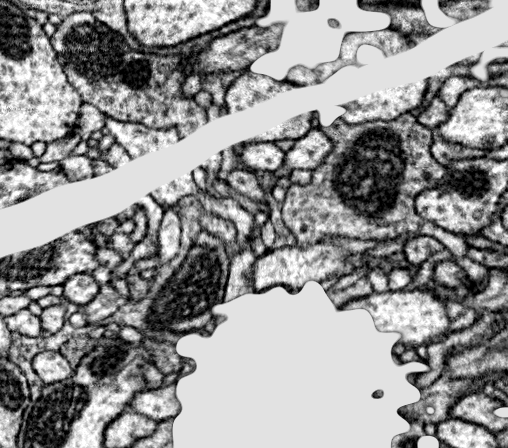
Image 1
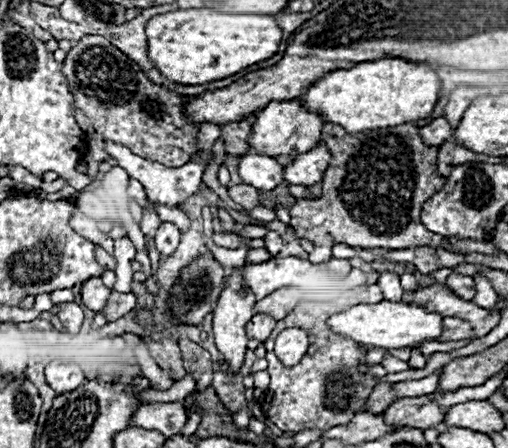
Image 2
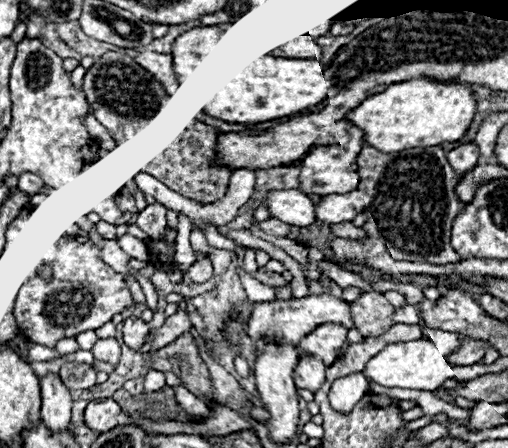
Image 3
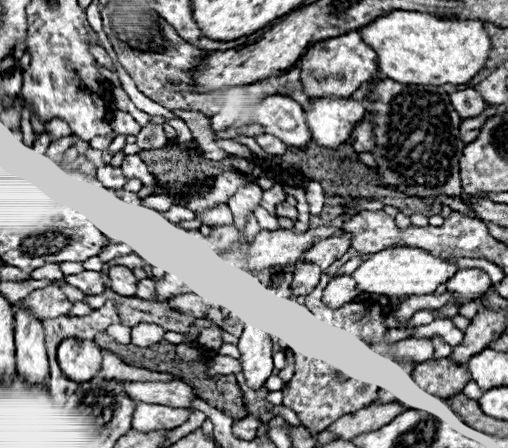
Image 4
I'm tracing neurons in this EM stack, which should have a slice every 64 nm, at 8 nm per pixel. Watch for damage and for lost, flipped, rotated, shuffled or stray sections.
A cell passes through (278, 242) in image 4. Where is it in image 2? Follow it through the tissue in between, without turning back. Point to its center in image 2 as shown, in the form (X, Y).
(281, 272)

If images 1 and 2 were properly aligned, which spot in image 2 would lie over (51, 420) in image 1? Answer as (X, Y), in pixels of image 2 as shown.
(64, 430)

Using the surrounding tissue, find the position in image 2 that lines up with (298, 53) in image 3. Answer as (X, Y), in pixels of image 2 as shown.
(250, 7)

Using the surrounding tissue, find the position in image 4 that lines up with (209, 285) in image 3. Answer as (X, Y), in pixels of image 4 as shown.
(216, 202)

